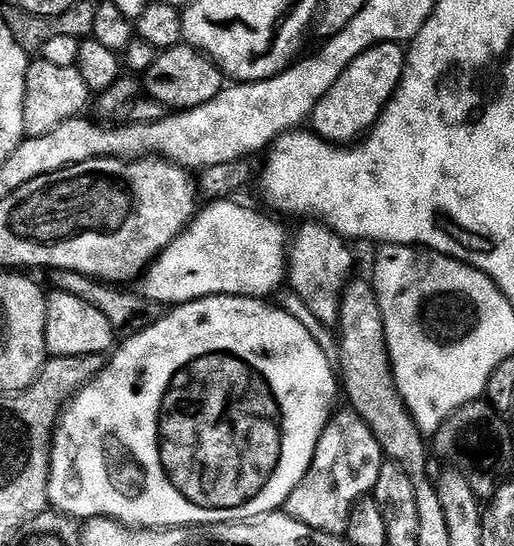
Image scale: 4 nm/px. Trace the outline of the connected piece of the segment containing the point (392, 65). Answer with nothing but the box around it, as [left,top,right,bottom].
[310,44,406,142]

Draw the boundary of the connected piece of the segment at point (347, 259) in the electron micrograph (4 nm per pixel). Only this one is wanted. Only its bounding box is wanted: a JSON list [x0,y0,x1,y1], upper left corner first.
[288,220,354,323]

